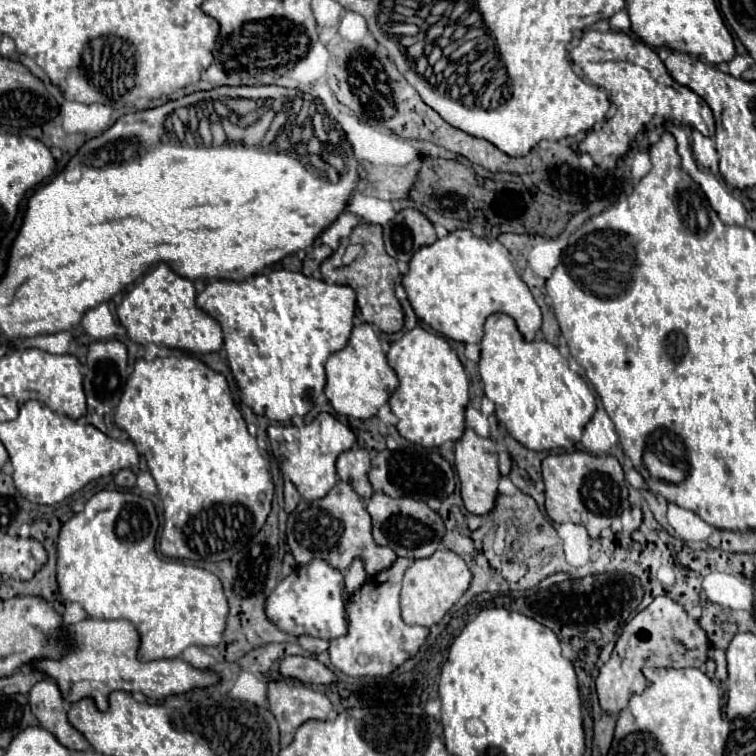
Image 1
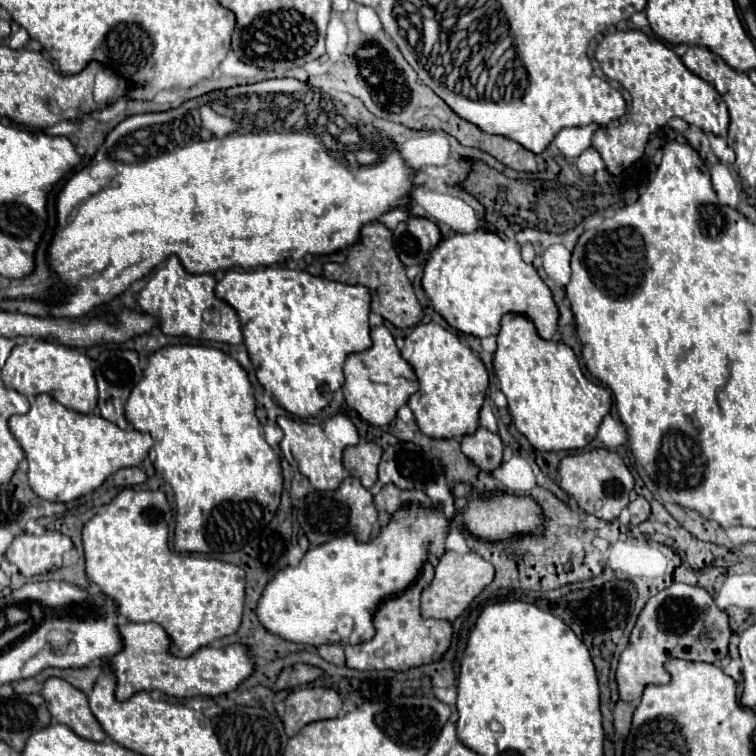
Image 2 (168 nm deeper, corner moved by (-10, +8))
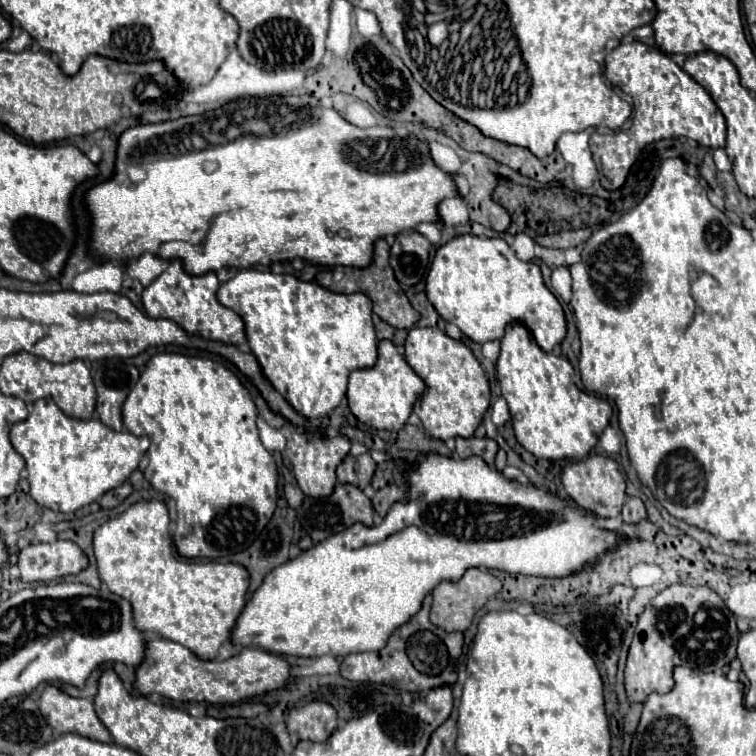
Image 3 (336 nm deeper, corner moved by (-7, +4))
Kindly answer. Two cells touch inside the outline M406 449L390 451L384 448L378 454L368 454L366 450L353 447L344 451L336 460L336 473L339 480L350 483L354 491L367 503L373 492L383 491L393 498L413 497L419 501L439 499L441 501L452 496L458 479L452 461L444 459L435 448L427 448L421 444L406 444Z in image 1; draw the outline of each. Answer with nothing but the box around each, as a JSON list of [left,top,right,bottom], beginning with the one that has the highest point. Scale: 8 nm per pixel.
[[368,444,458,501],[336,447,374,503]]

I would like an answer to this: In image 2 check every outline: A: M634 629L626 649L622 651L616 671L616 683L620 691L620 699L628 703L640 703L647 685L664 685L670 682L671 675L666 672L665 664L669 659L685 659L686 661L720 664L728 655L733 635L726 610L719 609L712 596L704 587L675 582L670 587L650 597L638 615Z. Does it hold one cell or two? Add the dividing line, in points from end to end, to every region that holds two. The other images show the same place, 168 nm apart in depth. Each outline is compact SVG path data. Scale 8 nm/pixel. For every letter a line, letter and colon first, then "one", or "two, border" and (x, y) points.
A: one

